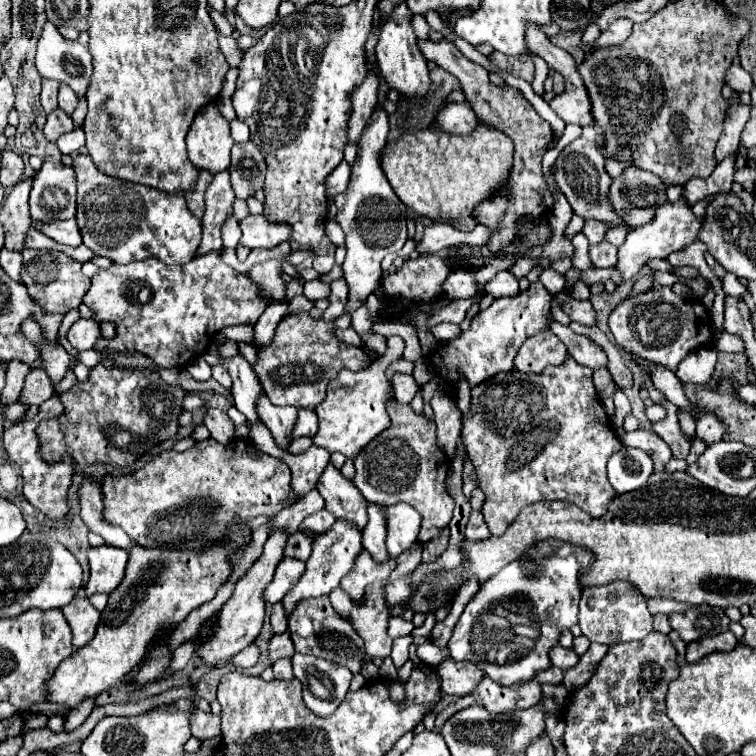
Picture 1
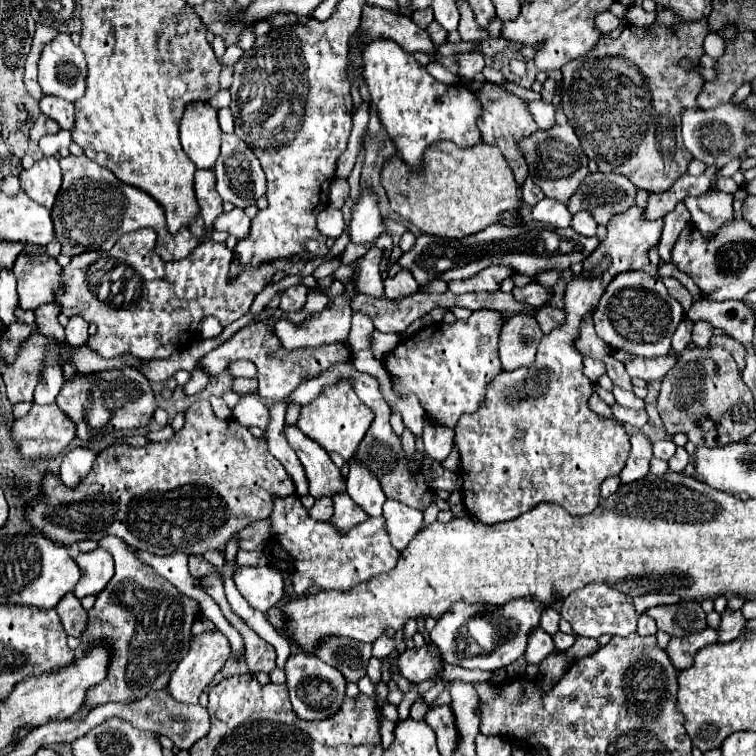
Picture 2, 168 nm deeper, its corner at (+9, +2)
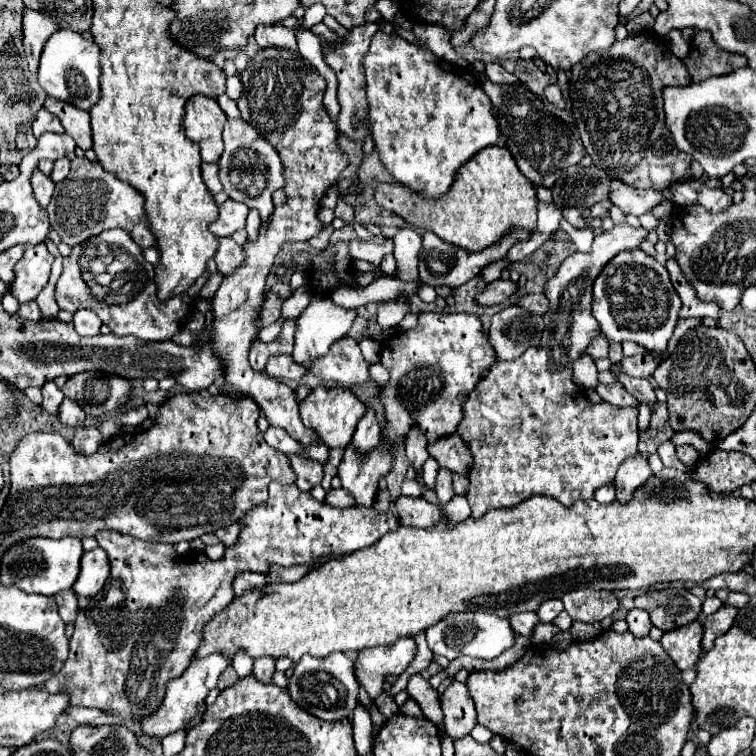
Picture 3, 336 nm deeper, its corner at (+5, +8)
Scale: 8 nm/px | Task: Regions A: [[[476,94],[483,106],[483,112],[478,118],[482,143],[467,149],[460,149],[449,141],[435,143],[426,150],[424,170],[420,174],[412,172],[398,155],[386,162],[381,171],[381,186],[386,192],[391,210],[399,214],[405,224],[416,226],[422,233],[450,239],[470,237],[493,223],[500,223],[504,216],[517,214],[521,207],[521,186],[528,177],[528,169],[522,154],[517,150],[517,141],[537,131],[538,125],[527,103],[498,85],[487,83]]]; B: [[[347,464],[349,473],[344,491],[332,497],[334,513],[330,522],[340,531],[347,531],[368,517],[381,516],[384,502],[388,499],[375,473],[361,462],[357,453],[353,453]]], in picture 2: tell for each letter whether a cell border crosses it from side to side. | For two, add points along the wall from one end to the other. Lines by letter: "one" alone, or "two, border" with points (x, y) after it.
A: two, border (482, 143), (492, 144), (500, 151), (508, 163), (514, 179), (521, 185)
B: two, border (344, 491), (357, 503), (368, 516)

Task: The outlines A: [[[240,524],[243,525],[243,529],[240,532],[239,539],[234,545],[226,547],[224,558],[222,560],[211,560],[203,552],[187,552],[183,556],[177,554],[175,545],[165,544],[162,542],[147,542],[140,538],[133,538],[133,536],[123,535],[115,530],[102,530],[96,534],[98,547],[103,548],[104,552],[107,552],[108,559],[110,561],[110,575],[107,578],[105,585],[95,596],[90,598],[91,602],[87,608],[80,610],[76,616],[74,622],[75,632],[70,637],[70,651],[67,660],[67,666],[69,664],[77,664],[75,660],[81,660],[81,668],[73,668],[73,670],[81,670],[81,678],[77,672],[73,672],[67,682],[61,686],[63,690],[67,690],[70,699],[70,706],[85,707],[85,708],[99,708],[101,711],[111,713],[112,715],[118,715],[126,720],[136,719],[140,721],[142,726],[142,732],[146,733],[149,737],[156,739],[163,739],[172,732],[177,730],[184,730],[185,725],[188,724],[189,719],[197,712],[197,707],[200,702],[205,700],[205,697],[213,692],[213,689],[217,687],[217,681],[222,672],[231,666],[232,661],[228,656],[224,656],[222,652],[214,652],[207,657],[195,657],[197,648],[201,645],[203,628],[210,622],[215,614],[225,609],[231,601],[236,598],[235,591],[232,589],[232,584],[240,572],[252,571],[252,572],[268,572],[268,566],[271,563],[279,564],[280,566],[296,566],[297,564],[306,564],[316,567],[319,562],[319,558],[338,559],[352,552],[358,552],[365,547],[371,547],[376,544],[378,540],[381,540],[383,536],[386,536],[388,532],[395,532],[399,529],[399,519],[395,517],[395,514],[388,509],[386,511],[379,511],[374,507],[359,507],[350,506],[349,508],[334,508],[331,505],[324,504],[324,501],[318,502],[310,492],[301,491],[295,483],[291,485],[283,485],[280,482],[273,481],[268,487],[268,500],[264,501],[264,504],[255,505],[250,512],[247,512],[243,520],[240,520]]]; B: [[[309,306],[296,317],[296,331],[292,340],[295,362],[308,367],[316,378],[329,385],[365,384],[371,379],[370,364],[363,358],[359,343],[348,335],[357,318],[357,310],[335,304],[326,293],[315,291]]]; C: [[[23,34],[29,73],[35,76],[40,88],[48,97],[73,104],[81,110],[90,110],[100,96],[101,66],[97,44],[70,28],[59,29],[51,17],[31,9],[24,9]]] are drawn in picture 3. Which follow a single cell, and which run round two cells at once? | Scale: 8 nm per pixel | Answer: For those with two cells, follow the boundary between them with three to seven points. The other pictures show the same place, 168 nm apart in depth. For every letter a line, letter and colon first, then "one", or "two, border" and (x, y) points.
A: two, border (194, 656), (179, 675), (171, 678), (166, 683), (165, 693), (157, 709), (139, 720)
B: two, border (347, 336), (335, 341), (325, 354), (315, 358), (308, 366)
C: two, border (60, 29), (57, 29), (44, 43), (35, 75)

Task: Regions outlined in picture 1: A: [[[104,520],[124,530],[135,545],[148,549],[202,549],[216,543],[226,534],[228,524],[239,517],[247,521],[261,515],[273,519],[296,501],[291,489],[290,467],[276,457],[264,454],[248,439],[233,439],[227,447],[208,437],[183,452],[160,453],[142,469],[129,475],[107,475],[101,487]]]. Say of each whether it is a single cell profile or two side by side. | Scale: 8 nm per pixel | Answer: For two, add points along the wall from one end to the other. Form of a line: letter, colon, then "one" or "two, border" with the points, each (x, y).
A: one

